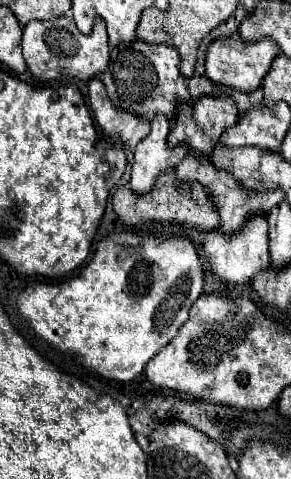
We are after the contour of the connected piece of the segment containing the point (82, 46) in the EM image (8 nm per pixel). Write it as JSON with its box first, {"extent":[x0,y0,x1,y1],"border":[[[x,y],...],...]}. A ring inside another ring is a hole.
{"extent":[22,16,110,82],"border":[[[64,16],[28,22],[22,34],[22,50],[24,50],[24,60],[28,64],[28,70],[42,82],[60,80],[60,78],[90,80],[102,74],[110,62],[108,34],[102,18],[96,18],[96,28],[88,36],[76,28],[74,20]]]}

